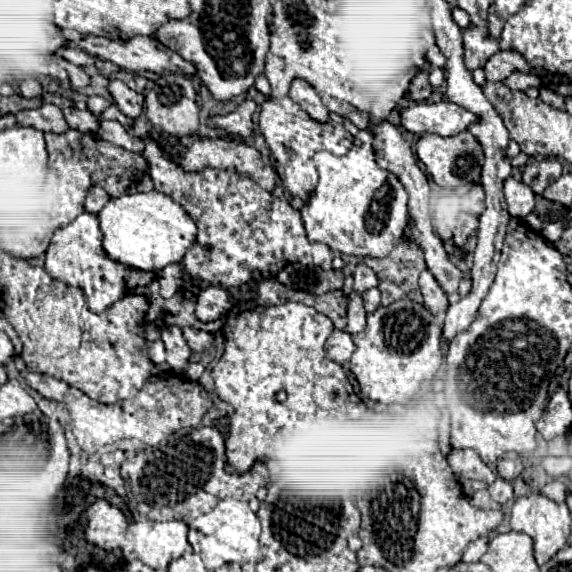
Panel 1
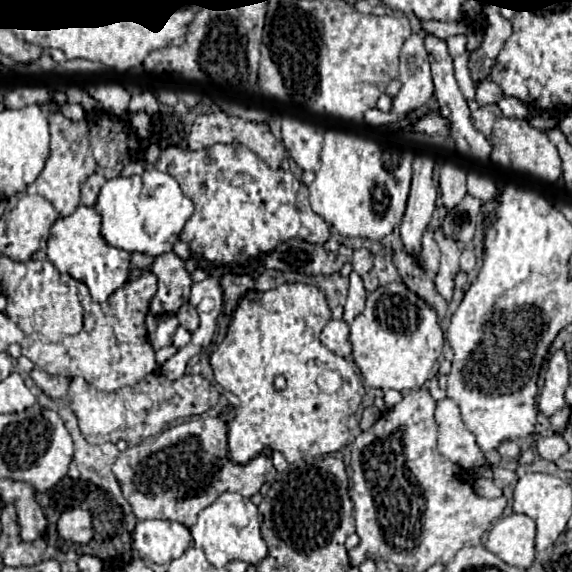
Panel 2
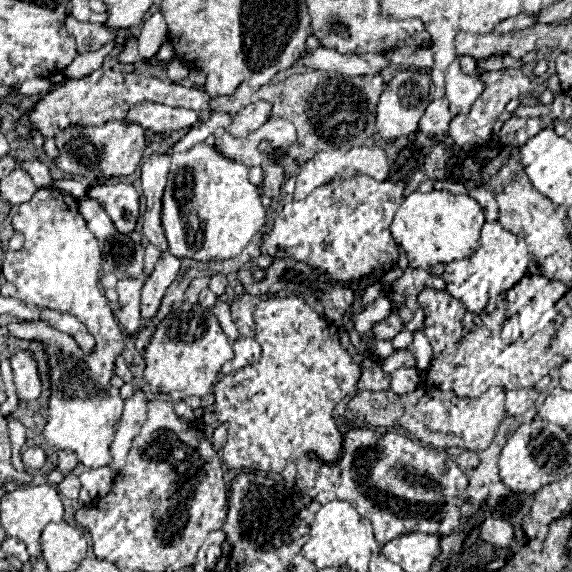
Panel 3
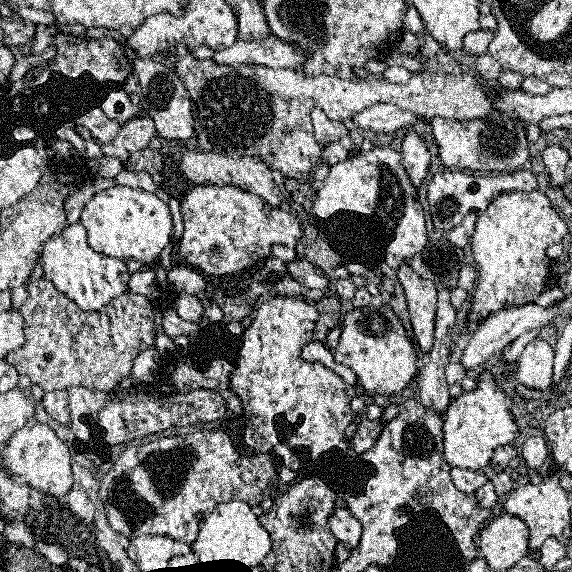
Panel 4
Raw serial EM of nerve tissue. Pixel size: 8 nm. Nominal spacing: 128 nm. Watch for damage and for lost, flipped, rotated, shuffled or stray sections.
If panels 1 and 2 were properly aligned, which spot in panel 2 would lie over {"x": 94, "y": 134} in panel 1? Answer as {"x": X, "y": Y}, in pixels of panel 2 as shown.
{"x": 99, "y": 109}

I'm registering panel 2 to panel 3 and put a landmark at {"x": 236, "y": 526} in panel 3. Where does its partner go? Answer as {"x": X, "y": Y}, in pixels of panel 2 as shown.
{"x": 336, "y": 521}

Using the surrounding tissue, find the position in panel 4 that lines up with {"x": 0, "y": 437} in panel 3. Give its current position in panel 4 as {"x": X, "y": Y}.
{"x": 571, "y": 437}

